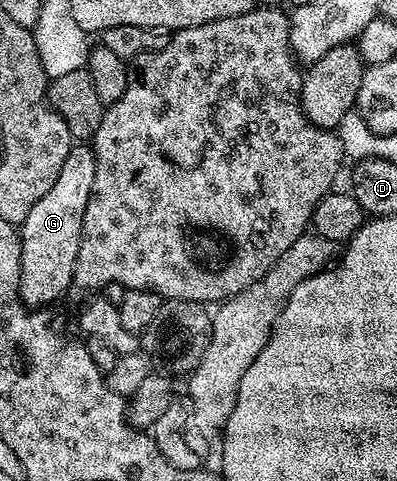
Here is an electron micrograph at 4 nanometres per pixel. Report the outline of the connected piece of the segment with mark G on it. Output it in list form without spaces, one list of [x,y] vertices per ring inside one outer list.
[[[71,146],[69,157],[65,157],[65,162],[61,165],[61,173],[57,173],[57,181],[53,181],[49,193],[45,193],[45,197],[41,197],[41,201],[37,201],[37,205],[29,209],[29,217],[25,217],[25,221],[18,228],[21,245],[19,295],[28,308],[46,308],[54,299],[61,298],[67,290],[72,290],[77,249],[83,240],[81,225],[89,193],[93,193],[95,169],[95,152],[90,146]]]

